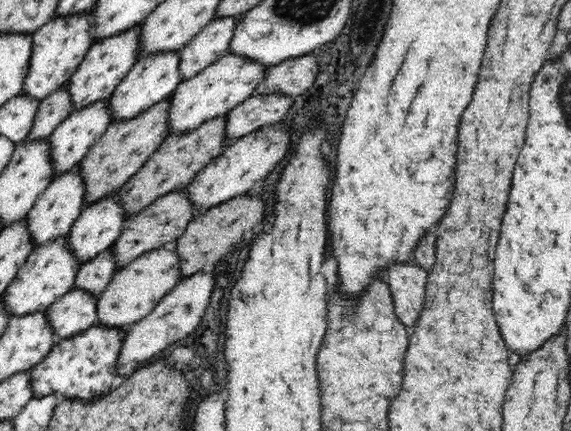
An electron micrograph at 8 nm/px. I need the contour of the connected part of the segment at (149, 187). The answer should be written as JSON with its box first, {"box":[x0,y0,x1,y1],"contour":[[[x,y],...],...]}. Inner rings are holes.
{"box":[118,116,230,216],"contour":[[[226,116],[207,120],[188,132],[170,133],[148,162],[118,189],[127,216],[135,215],[162,195],[188,187],[195,175],[222,154],[230,142],[226,135]]]}

